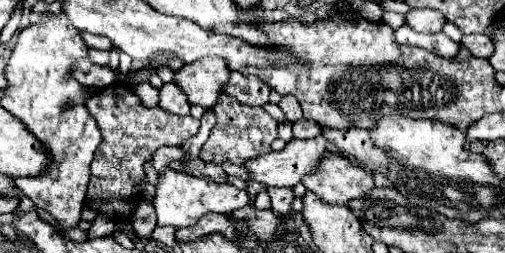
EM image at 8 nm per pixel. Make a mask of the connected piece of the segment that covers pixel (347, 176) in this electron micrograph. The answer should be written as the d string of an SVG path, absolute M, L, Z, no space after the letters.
M325 153L315 173L305 175L301 183L325 203L345 205L355 197L371 193L373 177L359 165L351 165L347 157Z

